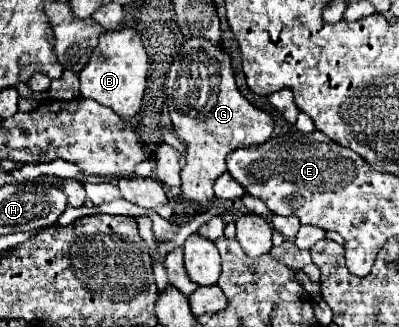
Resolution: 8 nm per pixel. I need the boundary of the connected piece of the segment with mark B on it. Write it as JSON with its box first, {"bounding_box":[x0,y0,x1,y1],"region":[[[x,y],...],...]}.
{"bounding_box":[81,28,149,118],"region":[[[121,28],[103,32],[97,48],[93,50],[87,66],[81,70],[81,96],[93,98],[103,106],[115,110],[121,118],[135,116],[141,110],[141,100],[147,84],[149,58],[141,42],[141,34],[135,28]]]}

